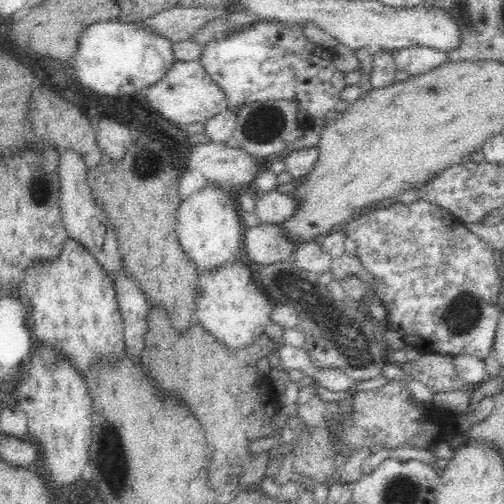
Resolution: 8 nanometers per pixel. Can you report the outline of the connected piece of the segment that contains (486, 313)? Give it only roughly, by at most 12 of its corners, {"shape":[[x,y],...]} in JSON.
{"shape":[[424,199],[342,229],[389,328],[484,359],[501,309],[487,242]]}

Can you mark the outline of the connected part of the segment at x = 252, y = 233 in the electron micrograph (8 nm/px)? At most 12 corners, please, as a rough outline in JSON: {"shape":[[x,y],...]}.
{"shape":[[279,225],[243,227],[252,266],[293,258]]}

